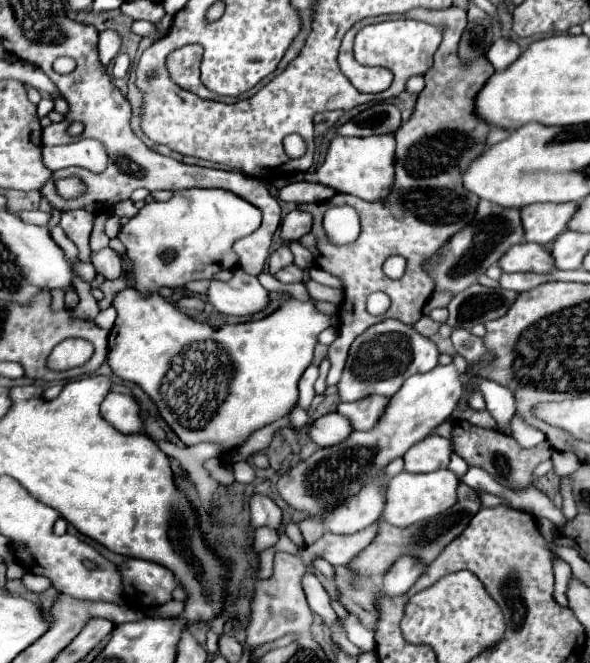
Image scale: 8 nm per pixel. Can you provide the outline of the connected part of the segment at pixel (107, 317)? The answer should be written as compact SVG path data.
M109 307L109 309L105 309L105 311L101 311L97 317L95 317L95 324L104 329L111 329L113 327L115 320L117 317L117 311L113 309L113 307Z

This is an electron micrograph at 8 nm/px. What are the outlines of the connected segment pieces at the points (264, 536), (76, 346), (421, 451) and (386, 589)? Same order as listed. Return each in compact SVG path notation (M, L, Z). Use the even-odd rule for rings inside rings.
M261 527L255 531L255 549L263 551L267 547L273 547L277 543L277 531L269 527Z
M67 339L61 341L51 355L47 357L47 365L53 371L65 371L69 367L81 367L93 355L93 345L85 339Z
M429 435L405 453L405 471L409 473L431 473L449 465L453 447L439 435Z
M399 557L383 577L383 593L387 597L399 597L407 593L423 569L425 567L419 561L413 561L413 557Z

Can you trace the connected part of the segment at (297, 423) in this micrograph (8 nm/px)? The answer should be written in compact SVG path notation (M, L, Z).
M295 405L295 407L291 409L291 413L287 415L287 419L289 419L289 421L291 421L291 425L293 425L293 427L297 427L297 429L303 429L303 427L307 427L307 425L309 425L307 411L305 411L305 409L301 409L299 405Z

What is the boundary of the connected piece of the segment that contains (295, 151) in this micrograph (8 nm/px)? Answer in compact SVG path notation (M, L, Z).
M287 135L287 137L283 139L283 146L285 153L287 153L291 159L297 159L299 155L305 153L305 143L303 143L303 139L301 139L299 135Z

